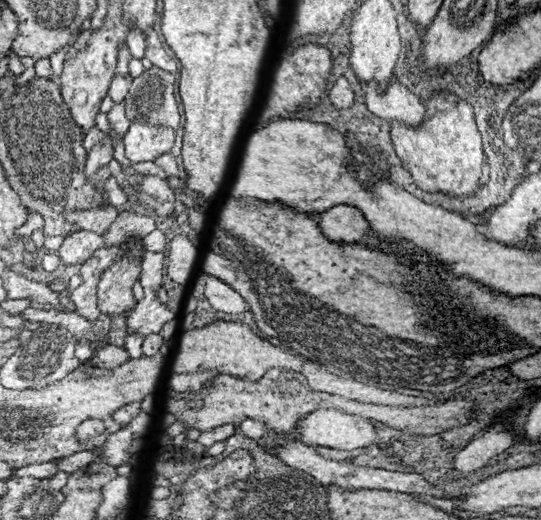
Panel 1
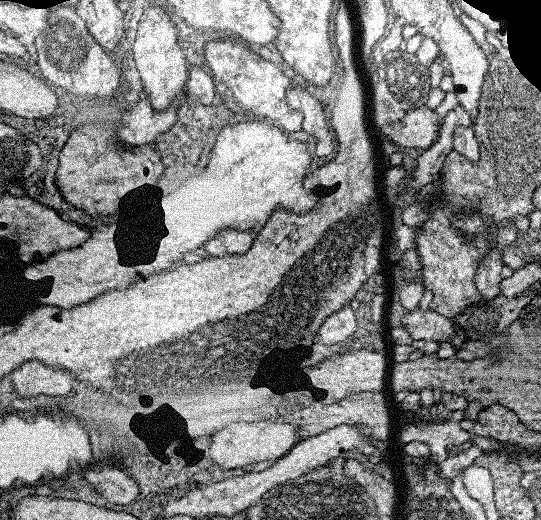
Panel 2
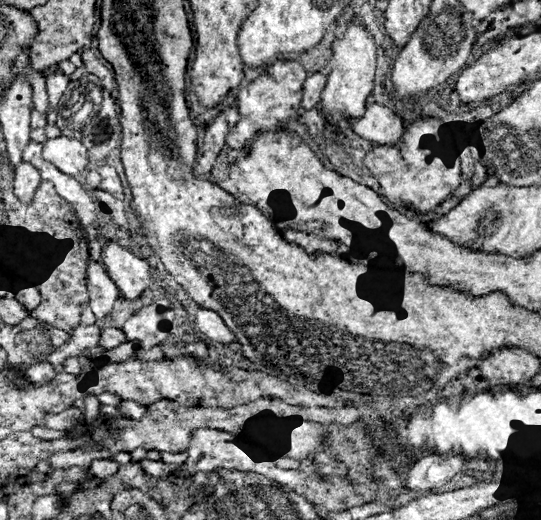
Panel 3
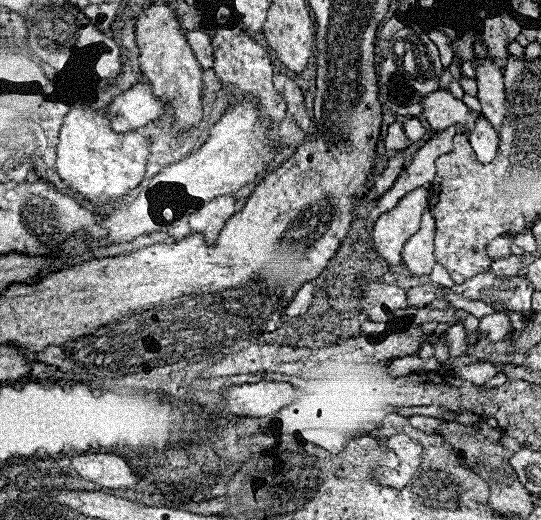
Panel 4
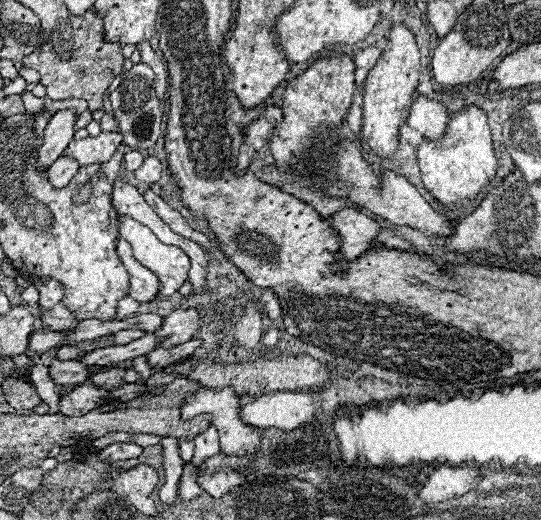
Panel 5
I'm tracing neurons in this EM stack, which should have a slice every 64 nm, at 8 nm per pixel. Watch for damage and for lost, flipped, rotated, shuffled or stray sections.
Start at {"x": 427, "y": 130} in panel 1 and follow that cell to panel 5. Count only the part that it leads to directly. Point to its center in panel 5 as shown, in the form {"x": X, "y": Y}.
{"x": 453, "y": 170}

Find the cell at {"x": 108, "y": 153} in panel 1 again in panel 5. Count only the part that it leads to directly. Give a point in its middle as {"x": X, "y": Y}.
{"x": 63, "y": 170}

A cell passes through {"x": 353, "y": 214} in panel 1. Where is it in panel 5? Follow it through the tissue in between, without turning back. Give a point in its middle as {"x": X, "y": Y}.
{"x": 358, "y": 231}

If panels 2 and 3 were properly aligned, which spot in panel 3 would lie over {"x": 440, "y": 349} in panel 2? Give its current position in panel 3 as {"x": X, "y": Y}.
{"x": 76, "y": 362}

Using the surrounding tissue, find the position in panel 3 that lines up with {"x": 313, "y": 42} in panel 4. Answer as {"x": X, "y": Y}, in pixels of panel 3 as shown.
{"x": 187, "y": 84}

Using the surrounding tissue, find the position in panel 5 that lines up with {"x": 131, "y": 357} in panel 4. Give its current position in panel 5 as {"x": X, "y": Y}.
{"x": 442, "y": 369}

